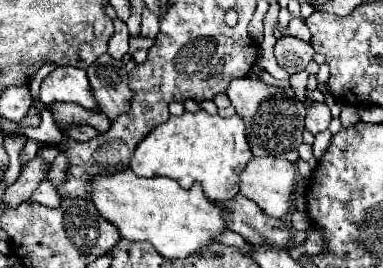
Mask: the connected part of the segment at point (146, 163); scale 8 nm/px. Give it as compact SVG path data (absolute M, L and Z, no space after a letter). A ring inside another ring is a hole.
M200 110L196 114L184 112L182 116L170 116L166 122L158 124L134 150L130 168L136 176L166 176L176 180L182 188L190 188L194 182L200 182L206 196L210 200L232 200L238 194L238 176L244 170L244 166L248 164L248 160L252 158L248 140L244 136L244 124L240 116L230 116L230 118L220 118L210 116L208 112Z

